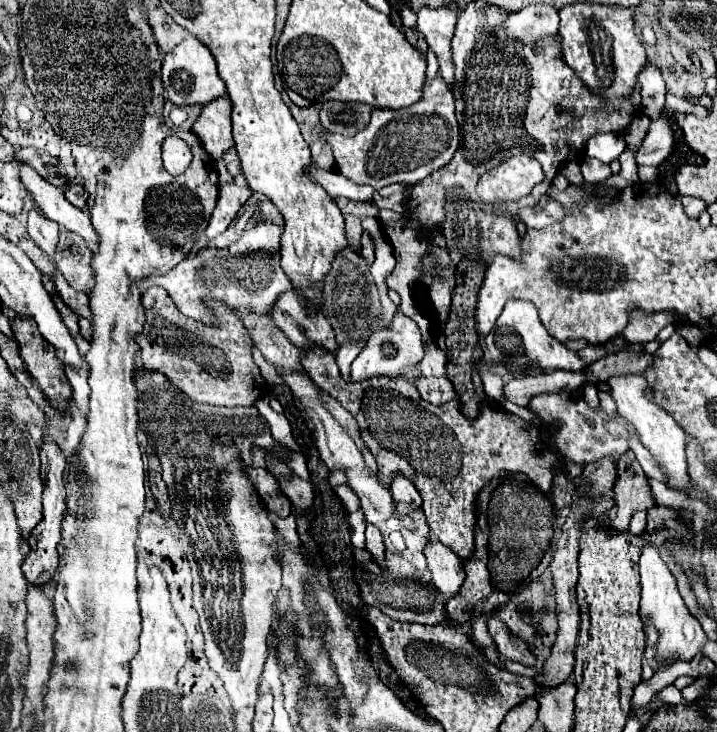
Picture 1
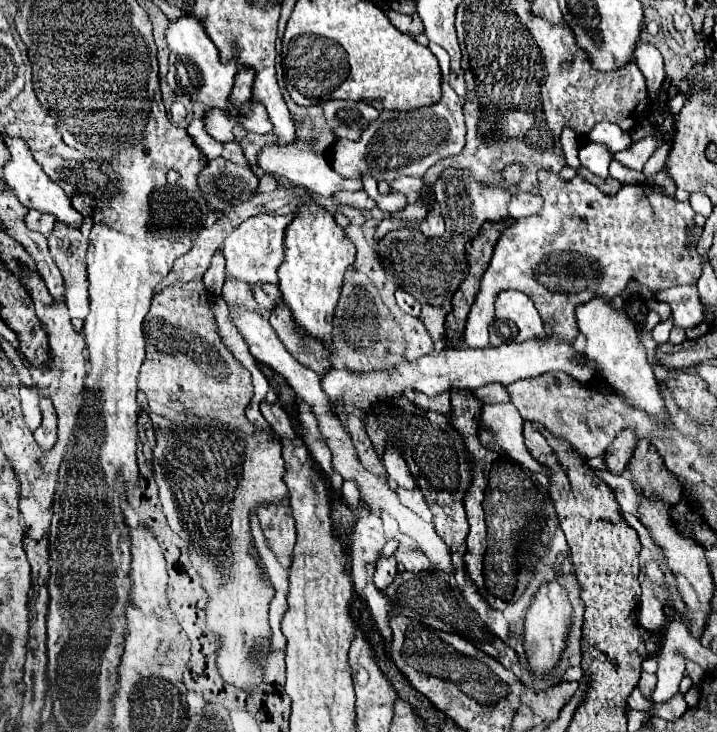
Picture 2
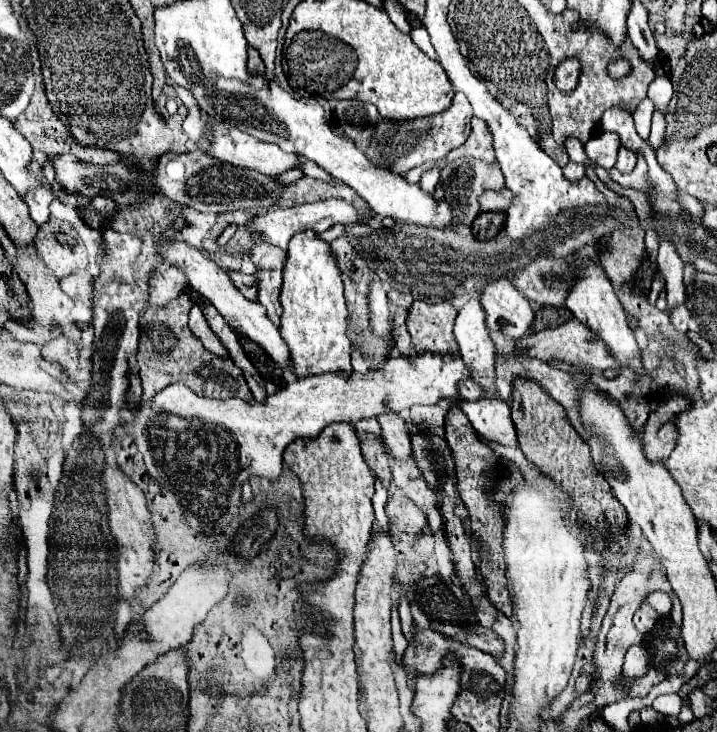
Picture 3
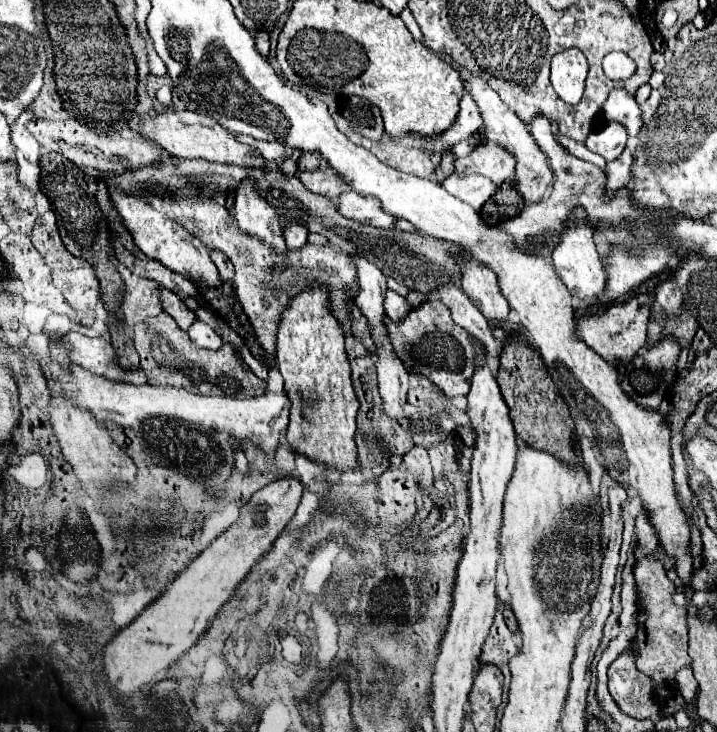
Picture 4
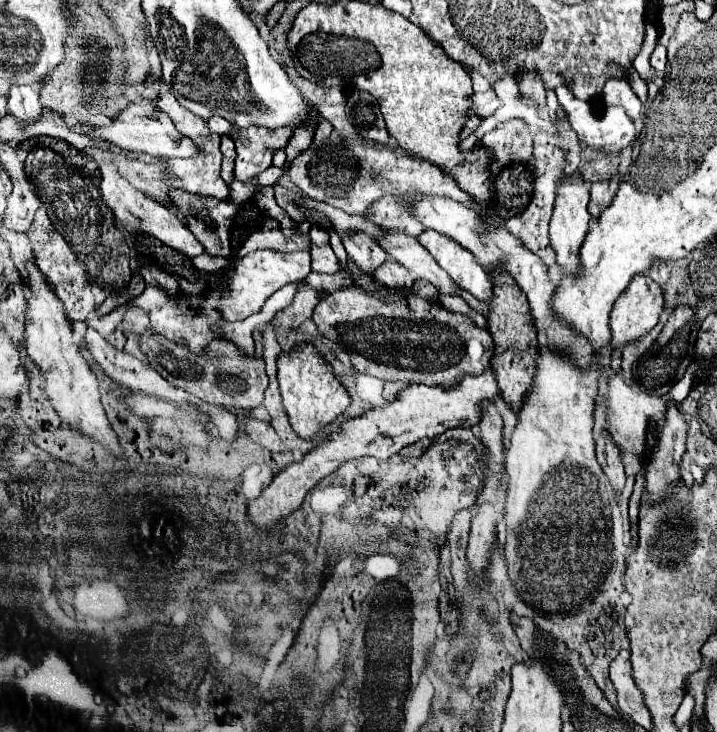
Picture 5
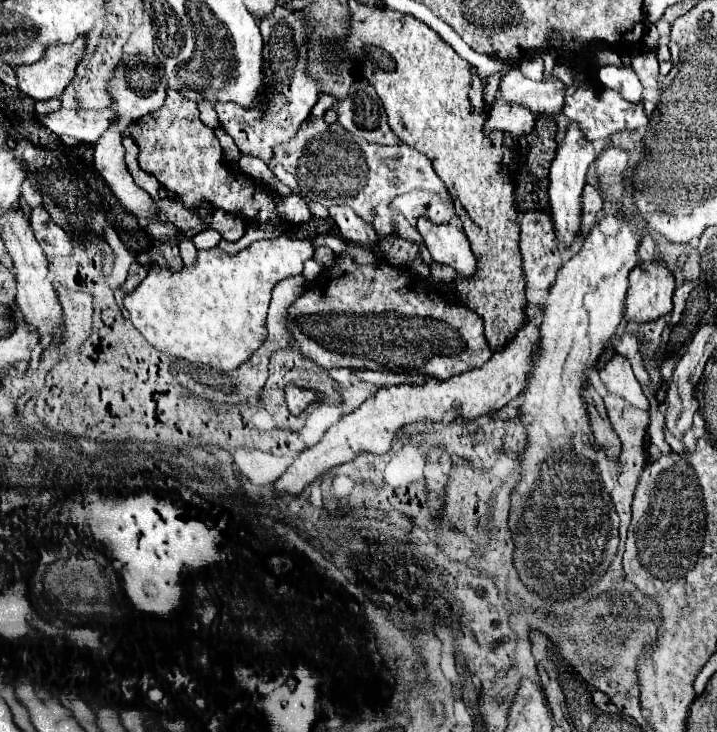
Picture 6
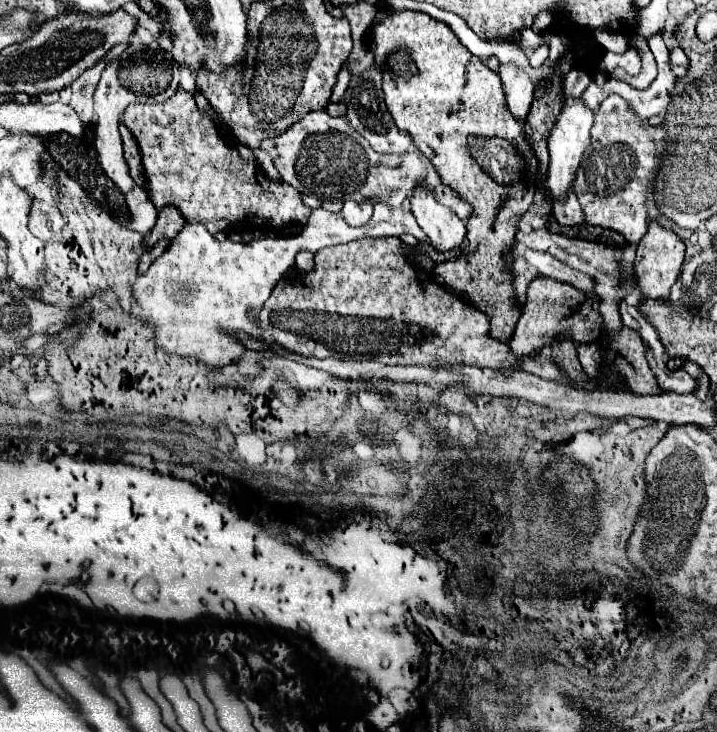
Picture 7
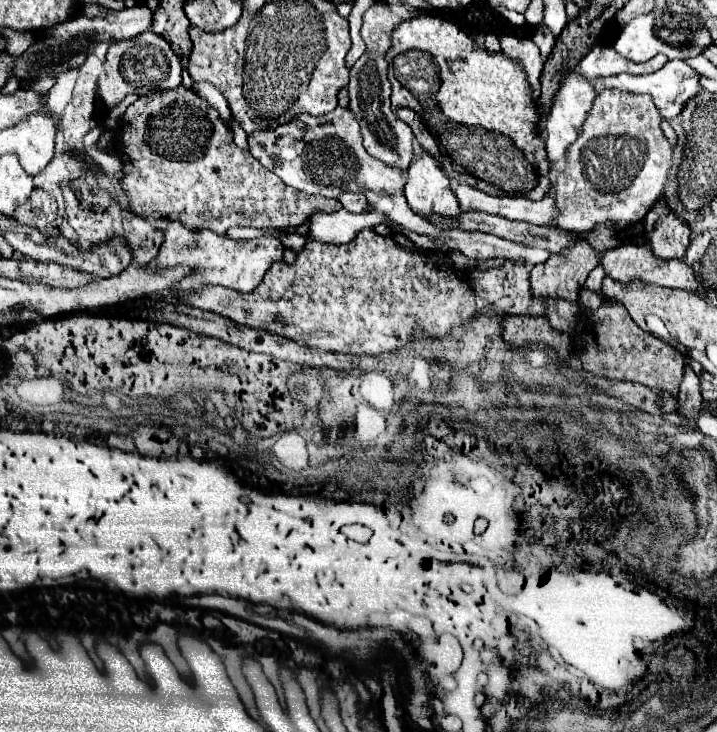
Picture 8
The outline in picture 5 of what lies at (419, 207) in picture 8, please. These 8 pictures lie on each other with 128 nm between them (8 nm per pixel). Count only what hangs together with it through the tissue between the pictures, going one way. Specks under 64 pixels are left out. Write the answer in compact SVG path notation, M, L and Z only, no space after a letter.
M424 230L418 236L418 242L428 248L428 252L436 258L436 262L454 278L454 282L470 292L480 302L490 304L494 296L494 284L490 280L490 274L480 268L472 252L456 244L452 238L438 234L434 230Z

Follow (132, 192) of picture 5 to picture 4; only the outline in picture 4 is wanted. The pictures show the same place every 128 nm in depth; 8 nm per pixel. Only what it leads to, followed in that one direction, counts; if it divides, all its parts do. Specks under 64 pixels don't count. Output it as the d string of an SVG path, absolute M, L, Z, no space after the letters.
M110 188L110 198L124 222L124 226L132 232L136 246L152 260L160 262L162 266L166 266L168 270L172 270L174 274L180 274L188 280L192 280L194 284L204 284L208 288L218 288L222 286L222 278L216 272L216 266L210 258L210 250L196 238L192 236L188 230L184 230L182 226L178 226L174 220L170 220L168 216L156 212L150 204L142 202L140 198L132 198L126 194L120 194L118 190Z

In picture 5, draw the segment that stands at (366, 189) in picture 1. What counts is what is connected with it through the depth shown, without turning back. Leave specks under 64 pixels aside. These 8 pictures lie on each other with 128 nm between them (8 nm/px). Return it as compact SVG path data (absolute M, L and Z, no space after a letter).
M140 100L132 106L128 106L126 110L122 110L122 114L118 114L114 118L114 122L110 126L102 126L102 128L92 128L92 126L84 126L84 124L70 124L70 128L74 132L92 132L104 140L108 140L110 144L134 152L134 154L150 154L150 156L162 156L162 158L188 158L188 156L198 156L200 148L196 148L196 144L192 144L192 140L188 140L188 136L184 136L182 132L176 132L176 126L172 124L170 116L166 112L160 112L160 108L156 108L156 102L150 100Z

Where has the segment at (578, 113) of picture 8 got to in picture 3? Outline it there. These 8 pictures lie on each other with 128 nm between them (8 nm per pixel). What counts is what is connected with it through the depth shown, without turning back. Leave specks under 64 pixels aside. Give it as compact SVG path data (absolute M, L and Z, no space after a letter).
M584 262L582 266L584 268L578 274L578 280L576 280L572 292L566 298L566 308L570 310L570 314L578 322L582 322L594 336L598 336L606 344L606 348L618 360L622 370L638 372L638 368L634 368L632 362L642 356L642 350L640 350L640 346L636 342L634 330L630 328L630 320L628 320L626 310L622 308L618 296L614 294L614 288L612 288L612 284L610 284L610 280L606 278L604 272L594 262Z

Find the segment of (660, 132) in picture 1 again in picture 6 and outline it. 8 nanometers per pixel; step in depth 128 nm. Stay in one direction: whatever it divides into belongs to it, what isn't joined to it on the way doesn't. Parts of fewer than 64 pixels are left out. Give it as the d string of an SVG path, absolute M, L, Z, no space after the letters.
M586 184L582 194L582 224L590 226L596 220L596 214L602 210L602 206L604 206L604 200L598 188L592 184Z

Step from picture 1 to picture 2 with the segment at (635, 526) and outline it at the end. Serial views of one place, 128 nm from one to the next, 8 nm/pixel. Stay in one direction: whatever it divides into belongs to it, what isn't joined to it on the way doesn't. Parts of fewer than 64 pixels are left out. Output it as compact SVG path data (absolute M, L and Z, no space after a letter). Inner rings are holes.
M486 404L482 414L482 424L492 432L492 440L502 446L516 462L520 462L530 472L550 475L550 470L540 464L526 448L522 436L522 416L516 412L514 404ZM598 470L596 476L598 476L598 480L604 480L606 484L610 484L610 488L612 488L612 492L616 496L616 502L620 504L620 508L624 512L638 516L638 512L636 512L636 492L634 492L634 486L632 486L630 478L612 476L610 472L602 472L602 470Z

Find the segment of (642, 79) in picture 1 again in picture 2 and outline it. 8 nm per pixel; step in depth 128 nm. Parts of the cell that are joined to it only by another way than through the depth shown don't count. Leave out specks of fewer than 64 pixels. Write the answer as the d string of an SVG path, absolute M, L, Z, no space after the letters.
M640 42L638 48L636 48L636 54L634 54L634 60L640 68L640 72L644 74L646 78L646 86L648 86L648 98L654 100L658 96L658 92L662 90L662 84L664 84L664 62L662 62L662 56L660 52L652 46L652 44L646 44L646 42Z

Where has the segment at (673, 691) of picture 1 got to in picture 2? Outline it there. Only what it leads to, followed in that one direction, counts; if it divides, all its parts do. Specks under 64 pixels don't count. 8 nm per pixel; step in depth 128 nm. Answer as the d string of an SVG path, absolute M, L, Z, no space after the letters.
M642 672L642 678L638 682L638 688L644 696L648 696L648 700L652 698L652 692L654 692L654 686L656 686L656 674L648 674L648 672Z

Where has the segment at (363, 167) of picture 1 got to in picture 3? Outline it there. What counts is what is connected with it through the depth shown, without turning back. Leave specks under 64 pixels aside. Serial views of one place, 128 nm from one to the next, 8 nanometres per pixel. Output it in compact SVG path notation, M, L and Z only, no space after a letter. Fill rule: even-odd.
M420 26L420 28L412 28L412 40L414 40L414 44L416 44L420 50L424 50L430 58L438 60L436 50L434 50L434 46L430 44L430 38L428 38L428 32L426 32L424 26ZM454 94L454 100L448 110L436 114L436 116L424 116L416 120L380 120L376 124L376 134L372 134L370 144L364 148L364 154L374 162L382 164L382 168L388 168L396 174L406 174L408 170L422 166L428 160L444 158L452 148L458 148L466 142L470 134L470 118L472 118L472 106L466 100L464 94ZM434 148L440 148L440 154L434 156Z

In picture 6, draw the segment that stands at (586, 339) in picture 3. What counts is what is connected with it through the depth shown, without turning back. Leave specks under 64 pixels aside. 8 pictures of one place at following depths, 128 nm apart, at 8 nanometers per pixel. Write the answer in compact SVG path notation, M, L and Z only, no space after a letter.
M638 264L630 272L630 286L626 294L624 320L626 322L654 322L672 310L674 278L660 264Z

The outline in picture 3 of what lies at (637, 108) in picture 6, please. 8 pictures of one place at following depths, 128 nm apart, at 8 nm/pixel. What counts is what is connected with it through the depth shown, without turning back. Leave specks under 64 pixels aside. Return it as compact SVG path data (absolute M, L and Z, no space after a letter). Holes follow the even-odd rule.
M564 60L564 64L560 64L560 68L556 68L556 84L560 86L562 92L568 92L576 86L580 76L580 64L578 60ZM606 132L604 136L590 138L590 140L584 144L584 150L586 150L588 160L590 160L592 164L604 168L604 170L614 168L618 148L620 148L620 138L618 138L614 132Z

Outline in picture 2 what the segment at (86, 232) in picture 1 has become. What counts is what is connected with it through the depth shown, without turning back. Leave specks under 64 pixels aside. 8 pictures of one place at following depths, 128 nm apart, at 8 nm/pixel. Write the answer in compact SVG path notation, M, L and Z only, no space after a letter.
M4 138L8 150L10 150L10 162L4 166L4 180L6 184L14 190L14 194L18 196L18 200L26 206L26 208L34 208L34 210L40 210L44 214L52 214L58 222L62 224L68 224L68 228L76 228L80 230L82 228L82 222L84 222L84 216L72 208L70 204L70 198L64 194L64 190L60 190L42 170L42 166L32 158L30 154L30 148L26 146L24 140L20 138Z

